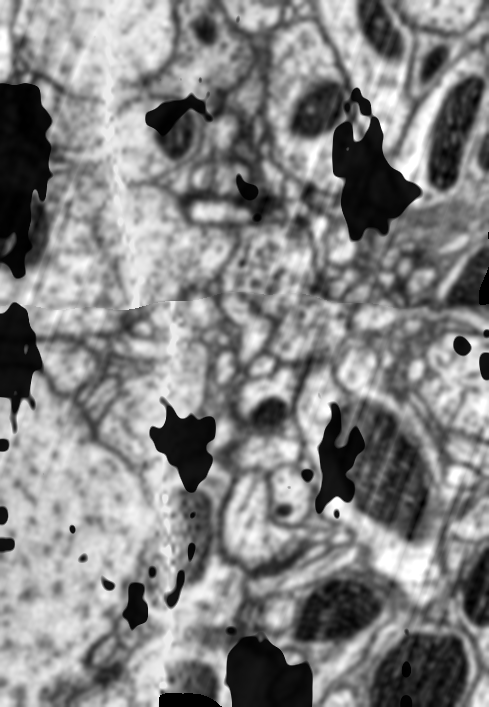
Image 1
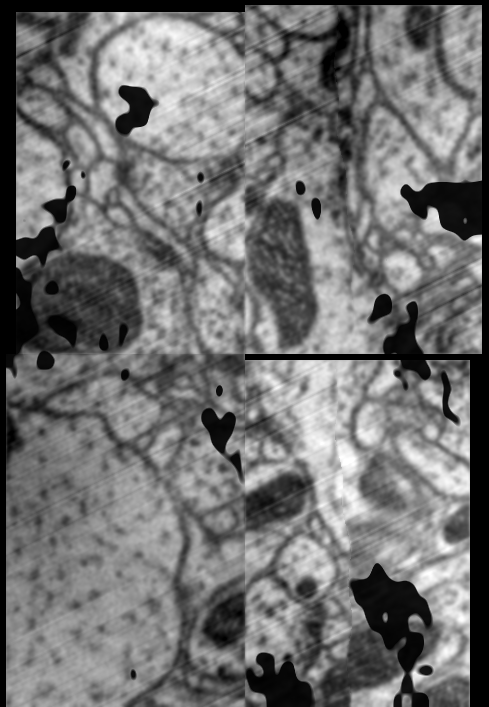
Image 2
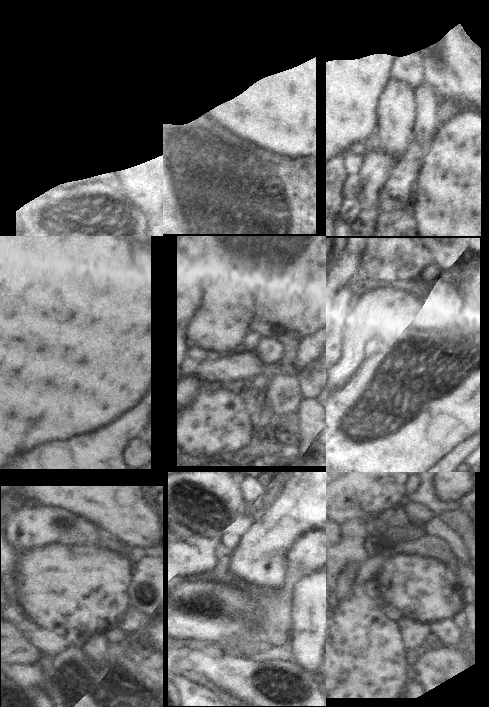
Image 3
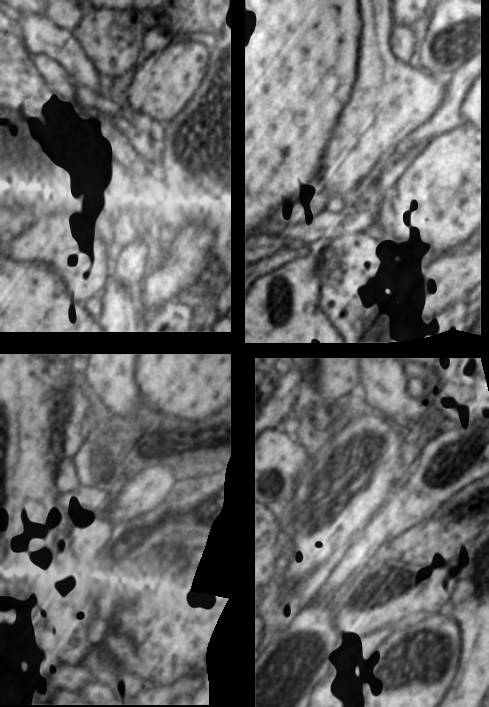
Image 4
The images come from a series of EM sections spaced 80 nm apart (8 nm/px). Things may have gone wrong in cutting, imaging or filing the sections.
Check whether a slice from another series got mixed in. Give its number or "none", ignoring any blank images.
none

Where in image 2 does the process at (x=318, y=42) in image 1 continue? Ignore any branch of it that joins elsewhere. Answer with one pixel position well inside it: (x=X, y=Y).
(x=399, y=175)

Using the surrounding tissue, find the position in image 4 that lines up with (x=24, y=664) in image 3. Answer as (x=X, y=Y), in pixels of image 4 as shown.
(x=267, y=629)

